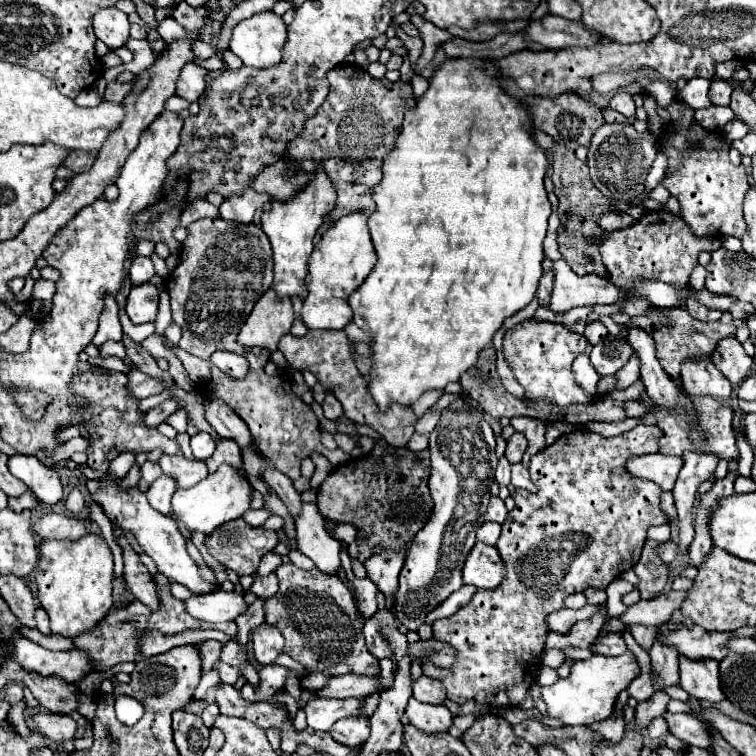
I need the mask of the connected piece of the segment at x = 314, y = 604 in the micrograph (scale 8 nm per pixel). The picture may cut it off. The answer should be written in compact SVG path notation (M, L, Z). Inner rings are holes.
M293 562L281 564L275 570L279 578L279 592L265 600L265 620L273 626L279 626L279 630L285 636L285 650L293 660L307 666L311 672L315 670L331 670L331 674L377 674L379 662L367 652L365 636L363 636L363 624L365 618L355 606L355 600L349 592L349 588L331 574L321 572L319 568L313 570L301 570Z

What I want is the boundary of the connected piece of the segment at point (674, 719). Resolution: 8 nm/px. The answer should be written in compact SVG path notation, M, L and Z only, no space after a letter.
M665 712L665 720L669 724L669 732L675 738L683 740L689 746L711 748L711 746L707 746L707 730L703 730L703 724L695 722L695 718L691 718L691 714Z

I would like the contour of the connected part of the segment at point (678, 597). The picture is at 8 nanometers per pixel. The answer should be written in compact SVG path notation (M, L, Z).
M661 592L659 596L651 600L639 600L637 604L629 606L623 614L617 618L629 628L633 624L643 624L643 626L661 626L671 618L671 612L677 610L683 602L685 594L683 592Z

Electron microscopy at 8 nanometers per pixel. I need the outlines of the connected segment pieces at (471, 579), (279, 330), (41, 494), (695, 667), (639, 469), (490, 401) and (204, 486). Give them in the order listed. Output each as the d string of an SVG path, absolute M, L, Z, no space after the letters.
M481 542L475 544L475 550L471 550L463 566L465 584L473 584L477 588L497 588L505 574L505 562L497 548Z
M267 290L253 306L247 322L237 336L237 342L247 348L261 346L275 352L279 338L289 332L293 320L295 314L291 300L283 298L283 302L279 302L275 298L275 292Z
M9 456L9 470L15 478L25 482L41 502L53 506L63 498L59 474L51 466L41 464L35 456Z
M679 658L681 682L679 686L699 700L707 700L709 704L719 704L725 700L725 694L719 684L719 662L715 660L699 660L691 662L689 658Z
M661 452L657 454L645 454L627 460L627 470L639 478L653 480L663 490L673 490L675 478L679 470L683 468L681 456L665 456Z
M487 346L479 354L479 362L467 370L461 378L461 388L467 392L483 412L491 414L493 418L513 418L525 414L525 402L511 396L495 370L495 348Z
M219 466L215 474L209 474L205 480L201 480L197 486L187 490L177 490L171 500L171 518L179 520L187 532L203 532L209 536L215 528L221 524L239 518L245 510L249 510L251 502L251 486L245 480L245 474L235 470L233 466Z

